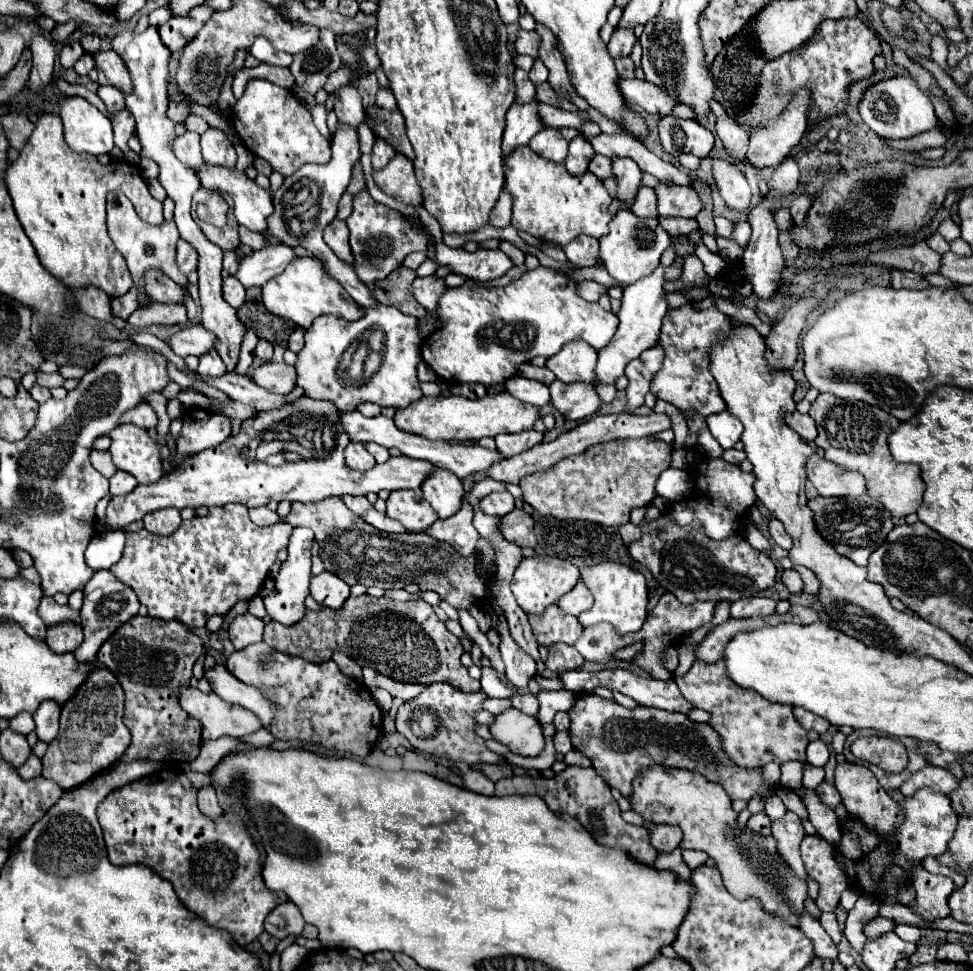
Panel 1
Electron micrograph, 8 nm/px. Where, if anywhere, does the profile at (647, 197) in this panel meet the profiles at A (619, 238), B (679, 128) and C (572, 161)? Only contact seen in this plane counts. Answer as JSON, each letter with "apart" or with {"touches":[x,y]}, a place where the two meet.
{"A":{"touches":[640,217]},"B":"apart","C":"apart"}

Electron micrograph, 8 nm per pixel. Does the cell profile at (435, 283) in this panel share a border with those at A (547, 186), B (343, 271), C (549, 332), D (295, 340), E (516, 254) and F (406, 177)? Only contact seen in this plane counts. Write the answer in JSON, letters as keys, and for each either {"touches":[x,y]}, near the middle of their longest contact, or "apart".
{"A":"apart","B":"apart","C":{"touches":[438,300]},"D":"apart","E":"apart","F":"apart"}

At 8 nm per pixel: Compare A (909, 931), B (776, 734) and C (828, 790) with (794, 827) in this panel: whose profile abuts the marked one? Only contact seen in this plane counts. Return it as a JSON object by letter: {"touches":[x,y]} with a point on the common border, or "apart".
{"A":"apart","B":"apart","C":"apart"}

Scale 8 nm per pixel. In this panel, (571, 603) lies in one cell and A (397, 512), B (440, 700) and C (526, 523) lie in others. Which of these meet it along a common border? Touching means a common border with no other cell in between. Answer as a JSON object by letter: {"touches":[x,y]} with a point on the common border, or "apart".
{"A":"apart","B":"apart","C":"apart"}

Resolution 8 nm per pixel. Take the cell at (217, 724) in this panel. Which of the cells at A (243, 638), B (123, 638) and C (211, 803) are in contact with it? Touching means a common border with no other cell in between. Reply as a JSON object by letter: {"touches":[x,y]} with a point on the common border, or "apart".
{"A":"apart","B":{"touches":[195,719]},"C":"apart"}

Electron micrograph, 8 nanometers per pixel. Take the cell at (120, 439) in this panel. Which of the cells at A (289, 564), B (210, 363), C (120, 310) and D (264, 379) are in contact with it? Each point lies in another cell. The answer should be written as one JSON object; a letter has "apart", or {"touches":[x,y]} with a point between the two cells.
{"A":"apart","B":"apart","C":"apart","D":"apart"}

